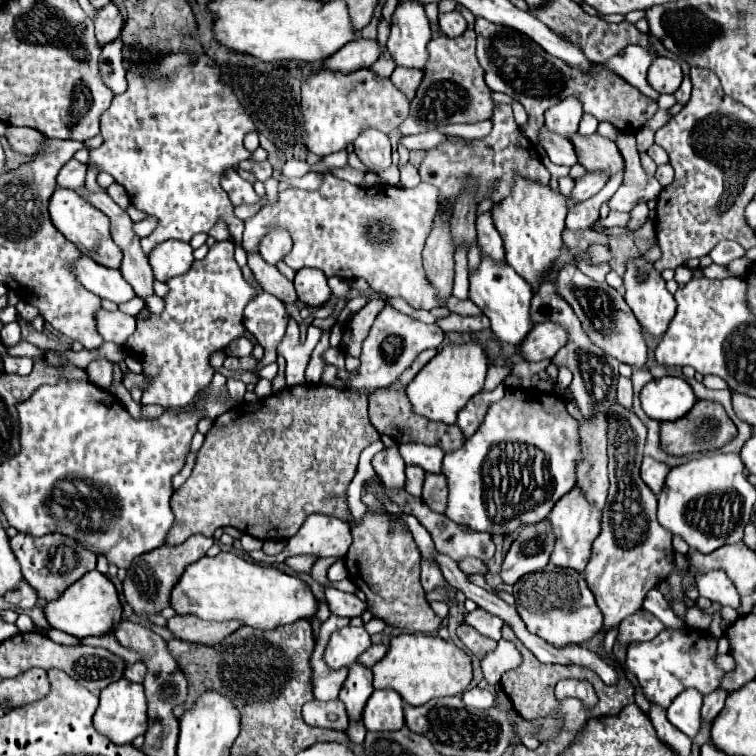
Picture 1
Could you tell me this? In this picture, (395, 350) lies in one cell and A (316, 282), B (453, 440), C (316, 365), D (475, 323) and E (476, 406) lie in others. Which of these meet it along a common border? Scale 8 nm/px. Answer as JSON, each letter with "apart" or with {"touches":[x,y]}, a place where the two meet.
{"A":"apart","B":{"touches":[408,367]},"C":"apart","D":{"touches":[441,329]},"E":"apart"}

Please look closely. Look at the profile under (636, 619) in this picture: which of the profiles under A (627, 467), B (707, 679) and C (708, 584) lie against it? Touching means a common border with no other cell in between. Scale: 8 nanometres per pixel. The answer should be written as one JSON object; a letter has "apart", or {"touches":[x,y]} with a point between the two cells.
{"A":{"touches":[629,615]},"B":{"touches":[649,640]},"C":"apart"}

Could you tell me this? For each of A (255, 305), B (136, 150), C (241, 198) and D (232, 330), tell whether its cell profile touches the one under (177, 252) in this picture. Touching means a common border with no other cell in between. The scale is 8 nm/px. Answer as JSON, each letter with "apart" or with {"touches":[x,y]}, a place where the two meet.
{"A":"apart","B":{"touches":[165,241]},"C":"apart","D":{"touches":[182,273]}}

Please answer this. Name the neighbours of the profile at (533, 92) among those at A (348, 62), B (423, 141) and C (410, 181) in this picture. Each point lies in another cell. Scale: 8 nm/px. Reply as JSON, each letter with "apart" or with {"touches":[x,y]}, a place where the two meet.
{"A":"apart","B":"apart","C":"apart"}

